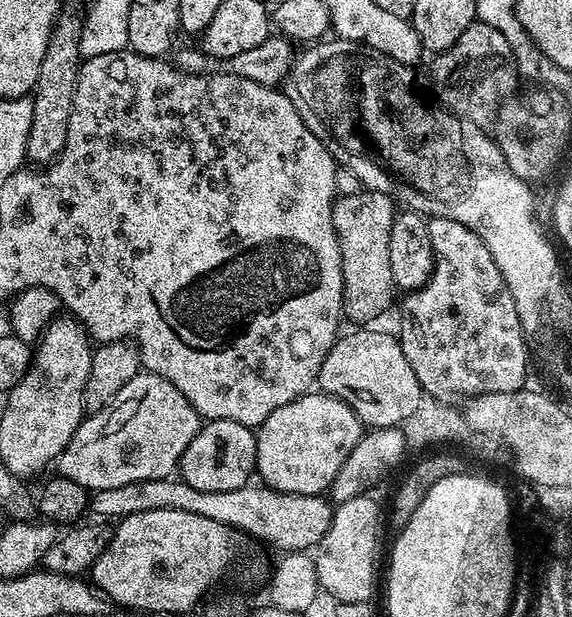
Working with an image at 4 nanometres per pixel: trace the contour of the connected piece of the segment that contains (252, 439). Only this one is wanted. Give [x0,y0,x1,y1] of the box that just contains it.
[179,420,256,490]

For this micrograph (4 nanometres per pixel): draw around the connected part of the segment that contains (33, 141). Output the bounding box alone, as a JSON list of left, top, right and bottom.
[26,27,82,166]

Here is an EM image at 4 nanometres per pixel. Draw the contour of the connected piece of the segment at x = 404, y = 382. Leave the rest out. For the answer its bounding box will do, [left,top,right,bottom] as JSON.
[318,326,422,429]

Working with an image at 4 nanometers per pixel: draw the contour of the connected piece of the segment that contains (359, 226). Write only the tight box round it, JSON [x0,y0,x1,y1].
[332,191,398,322]

